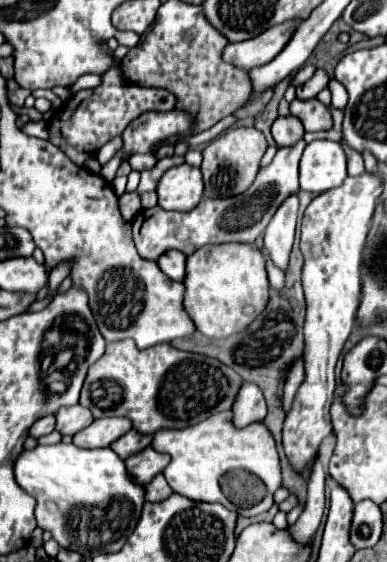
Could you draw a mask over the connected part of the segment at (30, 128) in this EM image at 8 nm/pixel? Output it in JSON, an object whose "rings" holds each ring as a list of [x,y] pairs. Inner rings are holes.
{"rings":[[[28,122],[23,125],[21,130],[23,133],[27,133],[27,135],[33,135],[33,137],[40,137],[40,139],[49,140],[49,132],[47,131],[46,122],[40,123],[40,125]]]}

